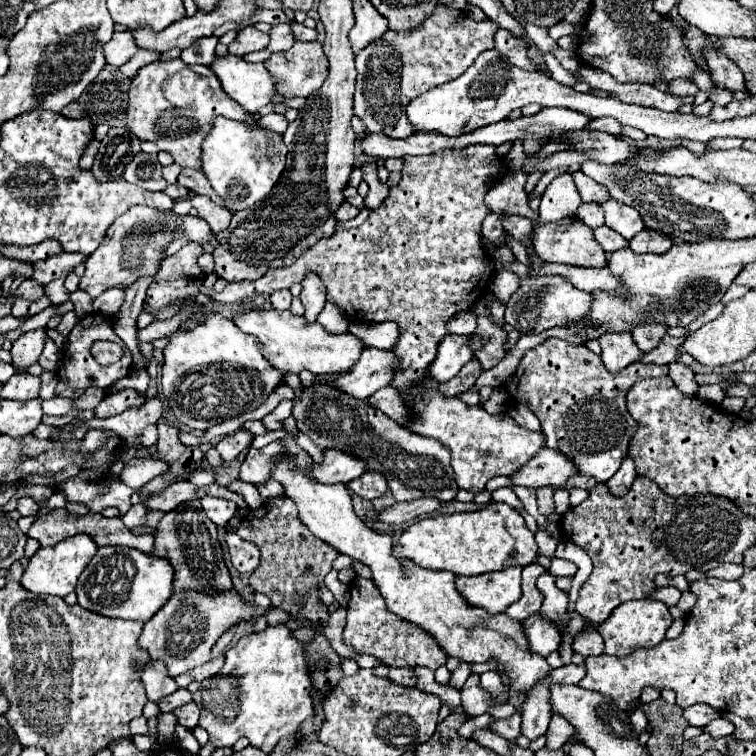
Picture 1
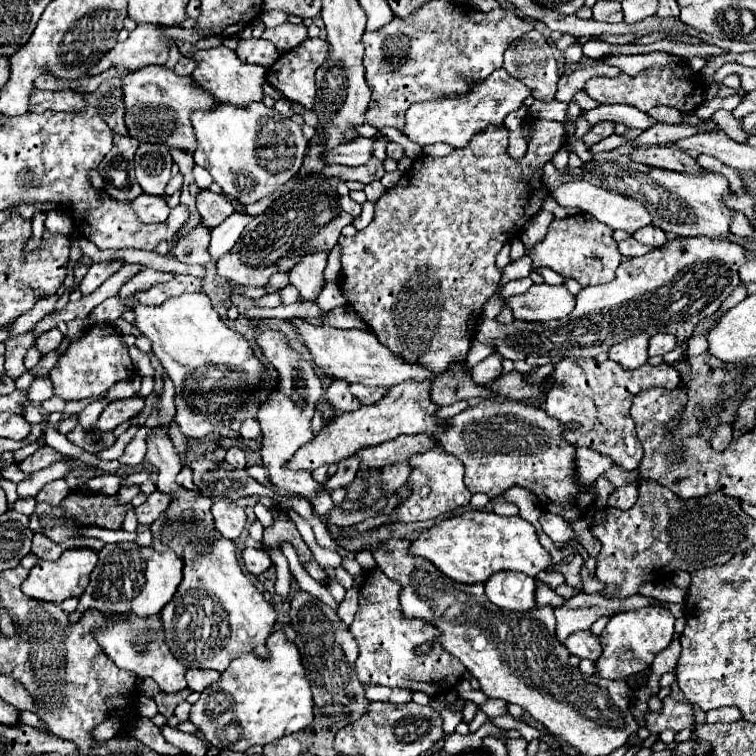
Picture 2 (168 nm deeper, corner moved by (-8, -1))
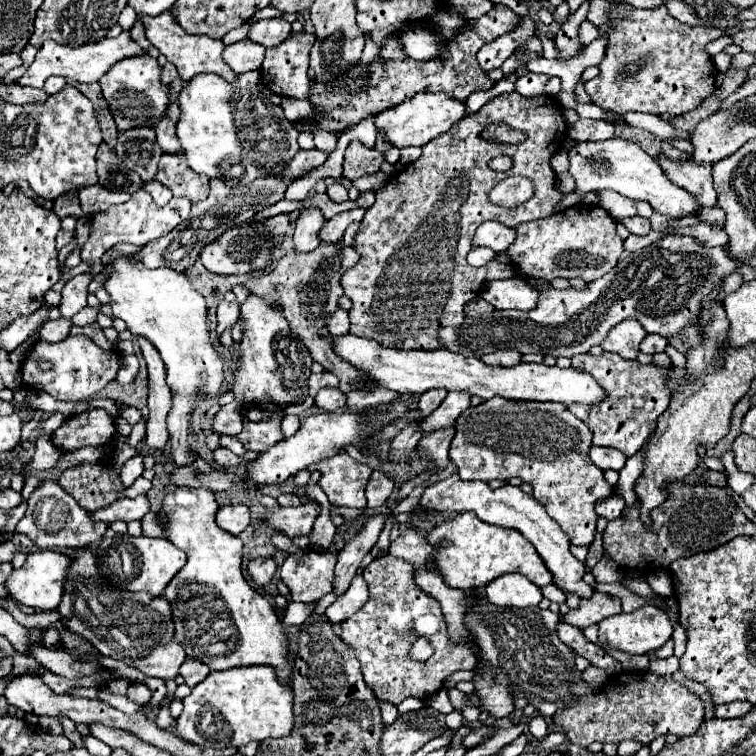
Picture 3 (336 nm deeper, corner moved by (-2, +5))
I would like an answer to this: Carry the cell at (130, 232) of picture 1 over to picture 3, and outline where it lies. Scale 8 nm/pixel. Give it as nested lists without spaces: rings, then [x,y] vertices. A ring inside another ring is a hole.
[[[86,273],[72,277],[66,287],[62,289],[62,301],[58,305],[58,311],[62,317],[74,317],[80,309],[86,307],[86,287],[90,285],[90,279]]]

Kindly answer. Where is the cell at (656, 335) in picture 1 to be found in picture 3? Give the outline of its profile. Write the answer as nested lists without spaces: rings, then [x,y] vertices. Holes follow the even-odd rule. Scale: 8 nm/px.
[[[648,335],[648,337],[640,343],[640,351],[642,351],[642,353],[648,353],[648,355],[656,355],[656,353],[662,353],[666,345],[668,345],[668,339],[666,339],[666,337]]]

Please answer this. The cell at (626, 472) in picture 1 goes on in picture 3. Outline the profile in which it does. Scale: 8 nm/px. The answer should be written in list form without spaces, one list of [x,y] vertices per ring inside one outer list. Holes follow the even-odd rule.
[[[618,495],[608,497],[608,499],[602,499],[602,501],[596,503],[596,513],[600,517],[608,519],[608,521],[618,519],[622,515],[622,511],[624,511],[624,503],[622,503],[622,499]]]

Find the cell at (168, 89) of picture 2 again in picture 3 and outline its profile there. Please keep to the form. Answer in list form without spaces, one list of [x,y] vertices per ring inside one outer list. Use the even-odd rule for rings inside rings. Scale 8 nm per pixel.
[[[126,57],[126,61],[114,63],[100,79],[102,95],[116,121],[118,131],[126,131],[138,125],[154,125],[168,109],[168,87],[160,85],[160,65],[154,57]]]

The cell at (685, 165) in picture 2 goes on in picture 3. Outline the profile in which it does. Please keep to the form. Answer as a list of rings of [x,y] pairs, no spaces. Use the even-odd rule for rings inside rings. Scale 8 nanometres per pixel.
[[[660,157],[658,165],[664,169],[664,173],[674,185],[694,195],[700,207],[716,207],[716,191],[712,187],[710,171],[712,165],[698,165],[690,159],[686,163],[674,163],[666,157]]]

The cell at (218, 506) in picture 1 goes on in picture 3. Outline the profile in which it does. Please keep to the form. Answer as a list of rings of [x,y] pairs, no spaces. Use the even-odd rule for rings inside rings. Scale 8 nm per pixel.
[[[226,505],[226,507],[220,507],[218,515],[216,515],[216,523],[224,531],[228,531],[232,535],[238,535],[238,533],[242,533],[248,527],[248,523],[250,523],[250,511],[244,505]]]

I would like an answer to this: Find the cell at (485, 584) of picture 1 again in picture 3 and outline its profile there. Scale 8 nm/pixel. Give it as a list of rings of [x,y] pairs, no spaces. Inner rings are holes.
[[[508,573],[492,581],[484,589],[486,599],[496,607],[536,607],[542,601],[540,589],[528,579],[518,573]]]

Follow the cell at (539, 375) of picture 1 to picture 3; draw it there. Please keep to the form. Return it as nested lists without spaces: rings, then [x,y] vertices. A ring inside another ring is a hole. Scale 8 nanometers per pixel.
[[[586,353],[572,359],[572,367],[588,371],[598,385],[608,391],[602,405],[568,405],[568,409],[582,419],[594,433],[594,445],[614,447],[628,457],[632,457],[656,429],[656,419],[666,411],[670,401],[670,391],[666,389],[666,369],[654,365],[640,365],[638,361],[622,359],[616,353],[602,353],[598,357]]]

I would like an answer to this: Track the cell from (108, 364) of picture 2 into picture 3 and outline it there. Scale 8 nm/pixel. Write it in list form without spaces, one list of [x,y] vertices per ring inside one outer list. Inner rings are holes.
[[[72,335],[66,341],[50,343],[50,341],[36,341],[32,349],[28,351],[24,363],[22,363],[22,385],[26,389],[38,389],[50,393],[54,399],[62,401],[84,401],[98,393],[106,383],[116,379],[116,371],[120,365],[120,357],[116,351],[104,351],[98,345],[94,345],[84,335]],[[46,359],[52,363],[50,371],[40,371],[36,361]]]

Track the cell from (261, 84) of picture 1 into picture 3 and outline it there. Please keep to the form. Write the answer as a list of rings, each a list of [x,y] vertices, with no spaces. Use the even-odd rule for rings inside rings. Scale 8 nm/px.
[[[169,9],[158,15],[158,17],[146,17],[146,15],[138,15],[140,23],[144,25],[146,29],[146,39],[170,61],[174,63],[174,67],[178,69],[178,73],[182,75],[184,81],[190,81],[194,75],[200,75],[200,73],[214,73],[214,75],[220,75],[228,81],[234,81],[234,71],[222,61],[222,51],[224,51],[224,43],[220,39],[212,39],[212,37],[206,37],[206,35],[190,35],[186,33],[178,21],[172,17],[172,12]]]

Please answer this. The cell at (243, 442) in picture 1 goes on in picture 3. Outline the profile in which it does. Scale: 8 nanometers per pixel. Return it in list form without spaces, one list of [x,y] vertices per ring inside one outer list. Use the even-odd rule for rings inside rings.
[[[216,449],[214,451],[214,461],[222,467],[222,469],[230,469],[232,465],[240,465],[244,459],[234,455],[230,449]]]

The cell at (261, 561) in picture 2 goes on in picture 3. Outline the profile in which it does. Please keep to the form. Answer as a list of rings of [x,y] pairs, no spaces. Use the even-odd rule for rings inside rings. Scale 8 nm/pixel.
[[[258,557],[258,559],[250,561],[248,571],[250,571],[250,575],[252,575],[252,579],[254,579],[256,585],[266,587],[270,583],[270,579],[274,577],[276,563],[274,563],[272,557]]]

